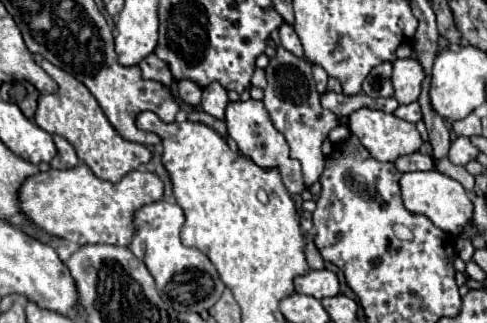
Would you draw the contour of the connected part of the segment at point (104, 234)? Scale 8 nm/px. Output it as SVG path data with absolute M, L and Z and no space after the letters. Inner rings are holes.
M79 163L77 167L65 171L49 169L47 173L27 177L19 189L19 207L35 229L41 229L63 241L77 245L105 243L127 247L135 233L135 227L131 225L131 213L143 205L159 201L161 197L163 183L155 173L131 171L115 185L95 177L85 163Z

